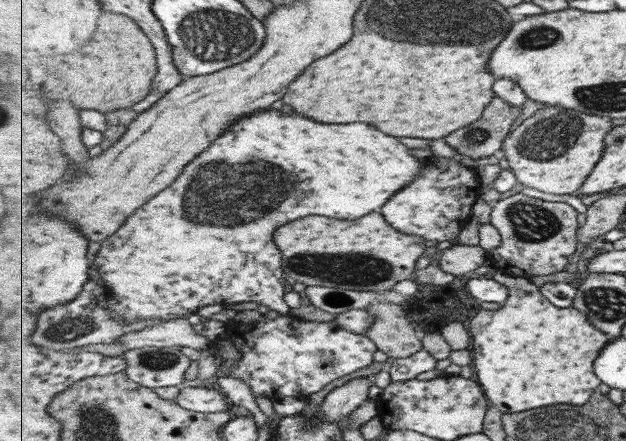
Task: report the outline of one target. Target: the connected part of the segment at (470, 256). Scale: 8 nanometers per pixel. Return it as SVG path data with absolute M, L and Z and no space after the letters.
M455 245L443 250L439 265L449 274L463 276L472 274L473 270L481 268L487 257L487 251L481 246Z

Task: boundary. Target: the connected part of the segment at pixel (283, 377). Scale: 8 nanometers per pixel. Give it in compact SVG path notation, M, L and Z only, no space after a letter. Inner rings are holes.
M261 315L257 321L249 323L229 322L226 332L221 336L237 346L241 352L239 361L231 367L225 376L240 378L250 386L254 398L259 396L269 400L281 400L287 396L294 396L306 401L308 396L321 392L327 384L333 380L345 378L353 372L359 372L375 362L375 354L379 347L367 334L357 334L355 331L345 329L337 323L337 320L329 322L304 321L294 315L280 315L275 319Z

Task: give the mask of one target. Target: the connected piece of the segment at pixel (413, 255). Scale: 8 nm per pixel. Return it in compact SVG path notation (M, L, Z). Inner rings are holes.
M379 212L357 220L337 220L315 214L299 218L281 226L275 242L283 250L283 272L290 282L329 288L345 286L354 291L387 291L401 280L412 279L417 260L430 244L424 236L395 230Z

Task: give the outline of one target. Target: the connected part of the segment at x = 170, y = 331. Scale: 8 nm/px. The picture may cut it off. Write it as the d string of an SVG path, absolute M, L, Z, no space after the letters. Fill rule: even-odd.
M185 317L163 321L159 326L149 326L139 332L131 332L119 338L115 344L120 344L125 350L156 347L189 347L201 351L214 348L213 341L207 336L201 336L195 328L189 324Z

